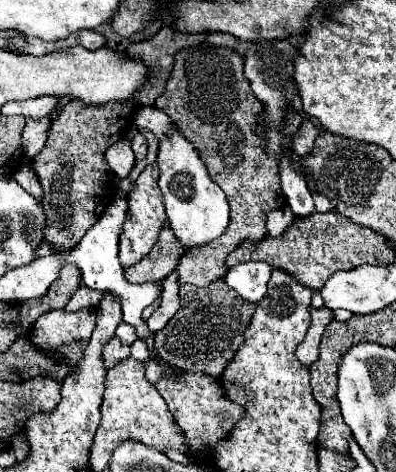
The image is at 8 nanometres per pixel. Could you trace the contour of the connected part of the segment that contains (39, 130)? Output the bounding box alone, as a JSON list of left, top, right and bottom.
[22,118,50,158]

